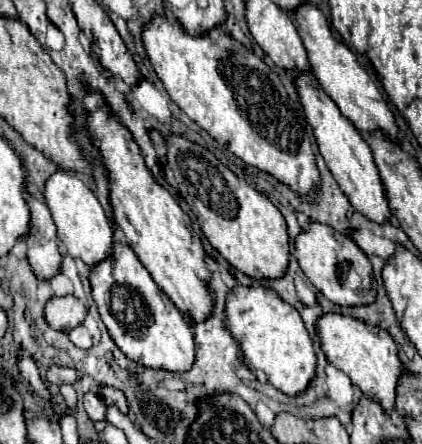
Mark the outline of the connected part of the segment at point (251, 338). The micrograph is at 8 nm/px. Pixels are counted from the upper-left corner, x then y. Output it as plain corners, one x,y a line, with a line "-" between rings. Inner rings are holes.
236,286
226,294
226,326
240,344
250,368
262,370
278,390
288,396
296,396
314,378
316,356
312,348
312,338
296,312
290,304
286,304
272,288
248,288

